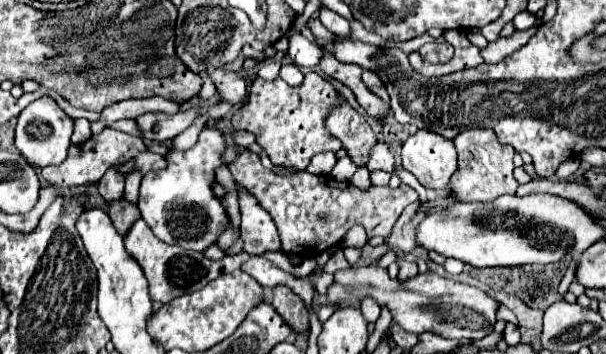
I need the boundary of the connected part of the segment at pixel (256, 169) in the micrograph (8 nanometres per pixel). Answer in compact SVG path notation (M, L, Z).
M243 148L241 154L229 164L229 170L237 178L237 182L245 186L275 220L283 252L297 254L301 258L315 258L317 254L339 244L347 230L355 224L361 224L365 228L367 238L387 238L403 208L411 202L417 202L419 198L417 192L407 184L401 184L395 190L391 190L389 186L371 186L367 190L361 190L353 184L341 188L331 176L315 176L309 172L275 176L261 166L259 154L247 148Z

